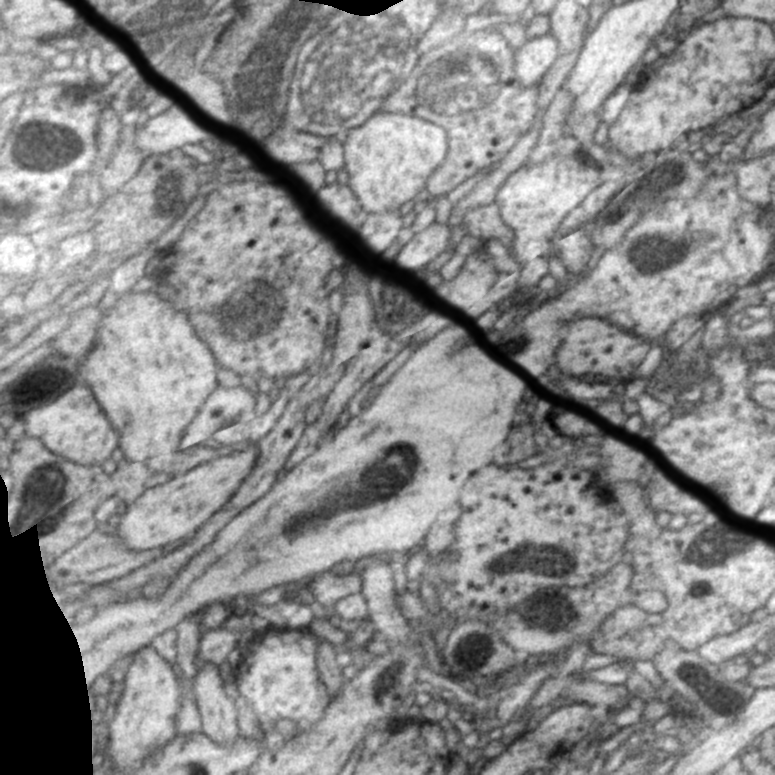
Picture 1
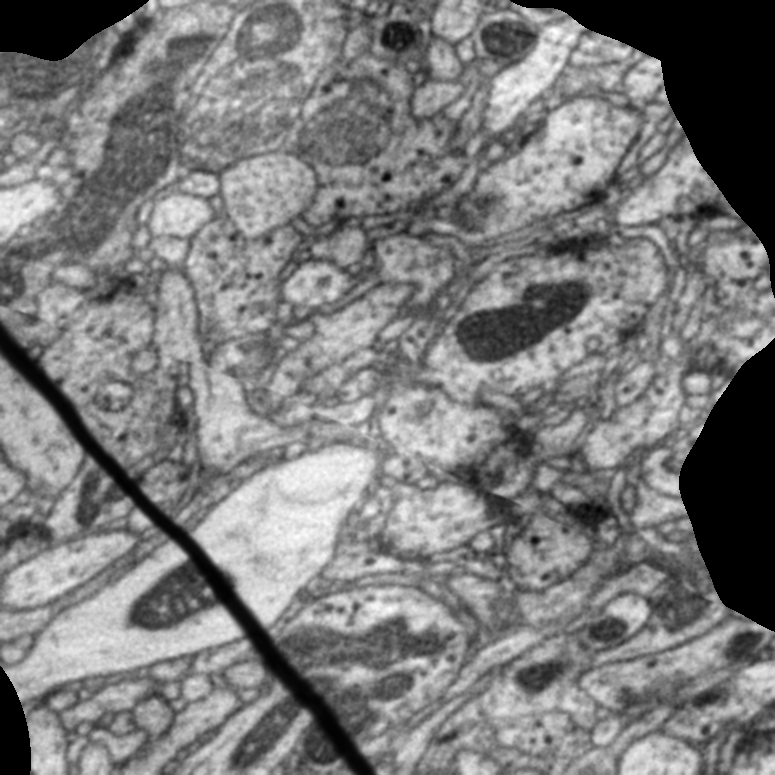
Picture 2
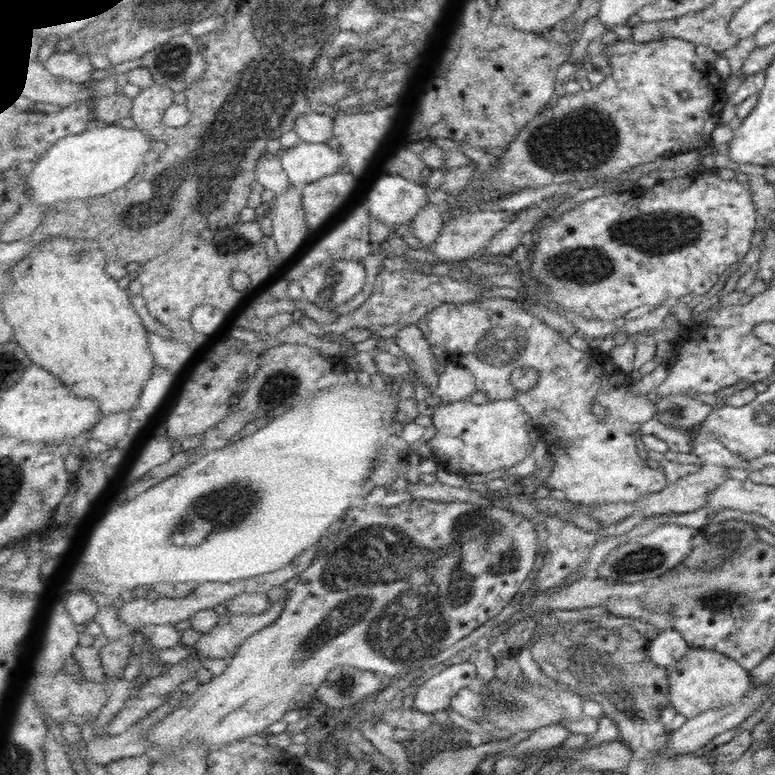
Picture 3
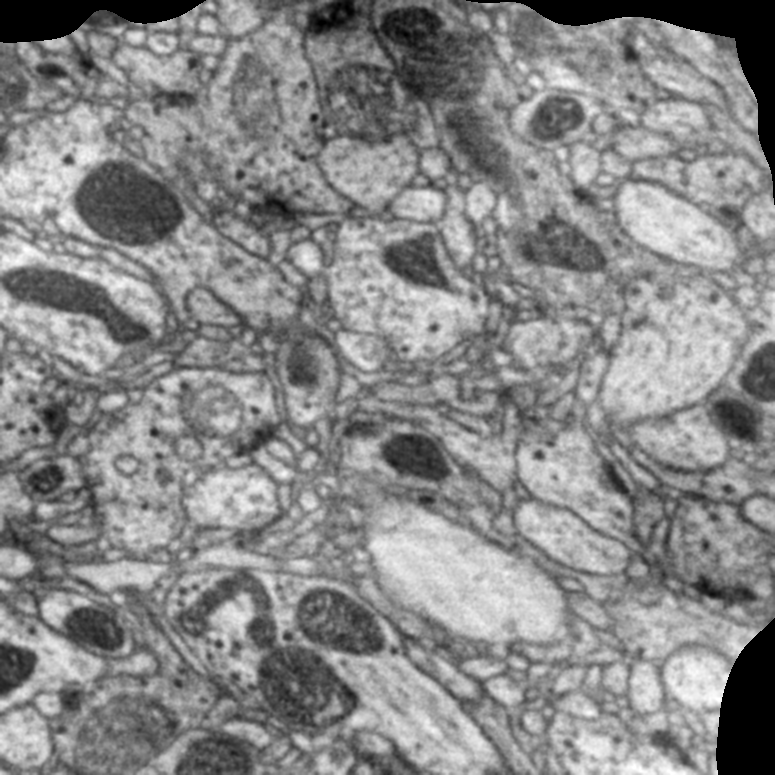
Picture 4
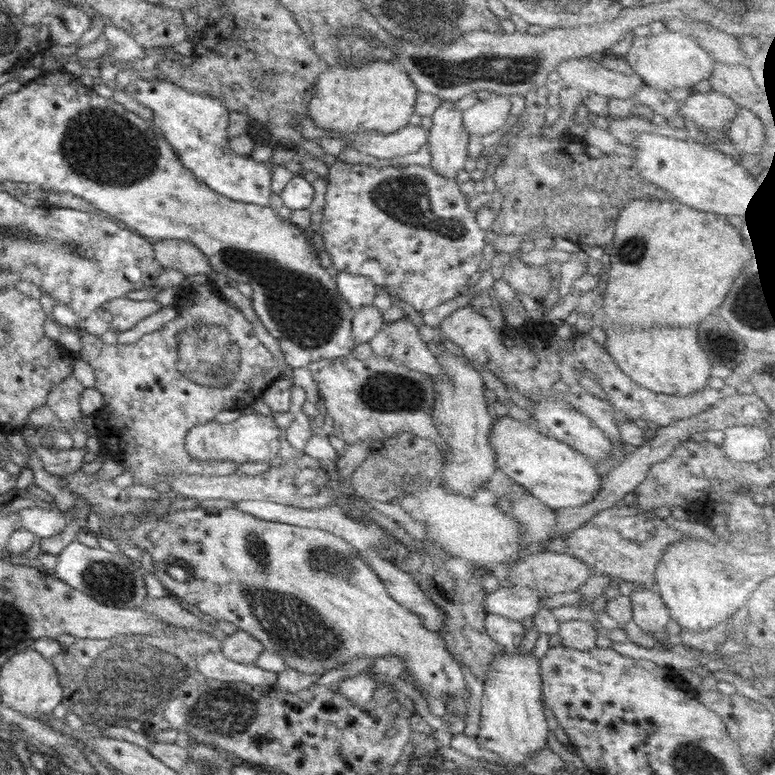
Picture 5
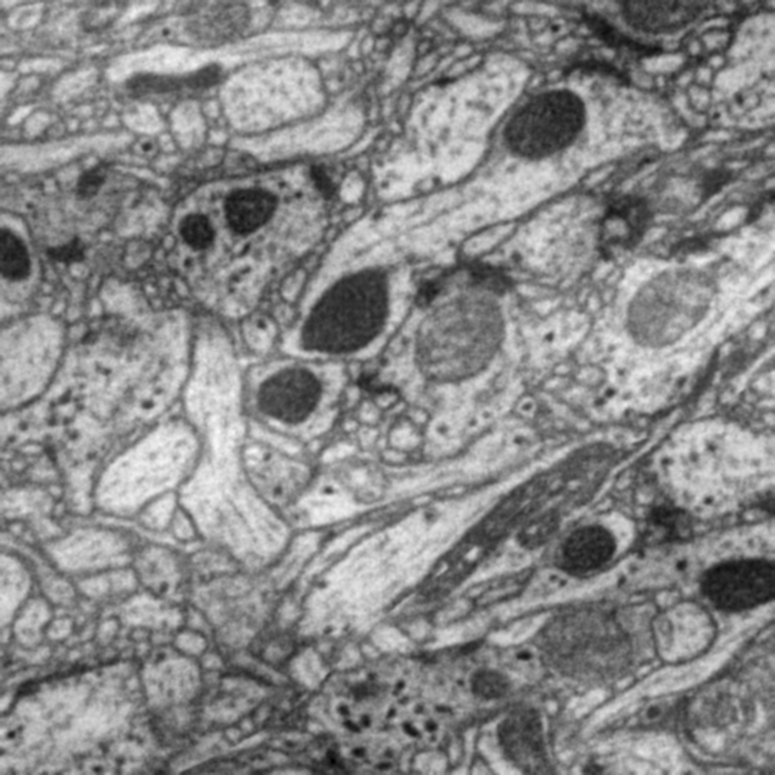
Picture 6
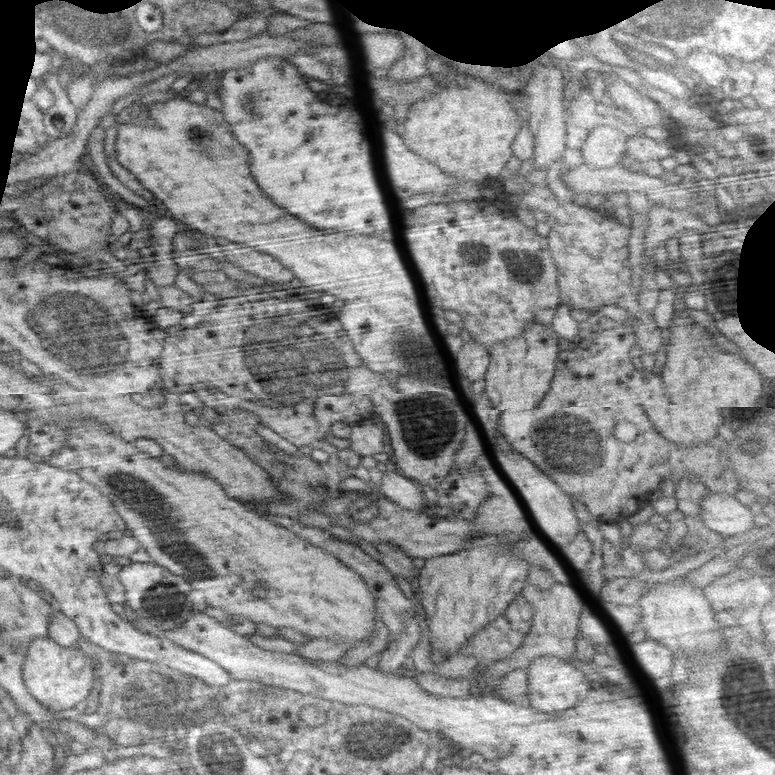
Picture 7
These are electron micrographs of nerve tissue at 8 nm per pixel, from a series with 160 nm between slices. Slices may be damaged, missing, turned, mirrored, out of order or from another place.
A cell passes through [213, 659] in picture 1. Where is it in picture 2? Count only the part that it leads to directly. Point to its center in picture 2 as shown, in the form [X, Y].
[125, 696]

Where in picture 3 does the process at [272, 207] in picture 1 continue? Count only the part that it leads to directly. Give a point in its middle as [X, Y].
[194, 274]

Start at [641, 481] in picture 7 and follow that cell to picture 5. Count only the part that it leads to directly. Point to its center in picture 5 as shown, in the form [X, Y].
[526, 358]

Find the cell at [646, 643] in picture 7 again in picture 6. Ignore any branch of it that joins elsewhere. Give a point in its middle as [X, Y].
[33, 620]

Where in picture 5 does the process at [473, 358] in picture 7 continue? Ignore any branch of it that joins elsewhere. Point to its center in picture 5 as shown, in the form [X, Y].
[399, 343]

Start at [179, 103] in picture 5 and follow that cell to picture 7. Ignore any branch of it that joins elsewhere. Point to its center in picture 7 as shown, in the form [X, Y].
[305, 149]

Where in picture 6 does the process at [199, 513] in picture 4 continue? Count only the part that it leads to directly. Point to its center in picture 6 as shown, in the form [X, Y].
[405, 436]

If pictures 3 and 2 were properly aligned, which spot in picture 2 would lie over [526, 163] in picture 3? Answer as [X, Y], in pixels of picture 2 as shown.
[444, 228]

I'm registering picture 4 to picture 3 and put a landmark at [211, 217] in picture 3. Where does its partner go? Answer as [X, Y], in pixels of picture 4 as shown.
[524, 264]

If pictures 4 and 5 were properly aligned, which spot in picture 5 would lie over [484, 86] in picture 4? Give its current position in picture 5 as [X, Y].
[465, 26]

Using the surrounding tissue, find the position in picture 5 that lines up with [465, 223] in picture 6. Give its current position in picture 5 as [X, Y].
[190, 231]

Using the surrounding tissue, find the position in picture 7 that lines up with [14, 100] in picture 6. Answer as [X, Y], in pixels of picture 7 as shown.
[723, 143]

